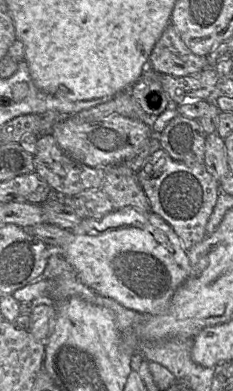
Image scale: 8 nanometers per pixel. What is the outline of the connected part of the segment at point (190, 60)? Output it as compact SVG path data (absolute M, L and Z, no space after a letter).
M171 23L154 45L148 66L160 74L175 77L193 75L209 67L206 56L192 53Z

